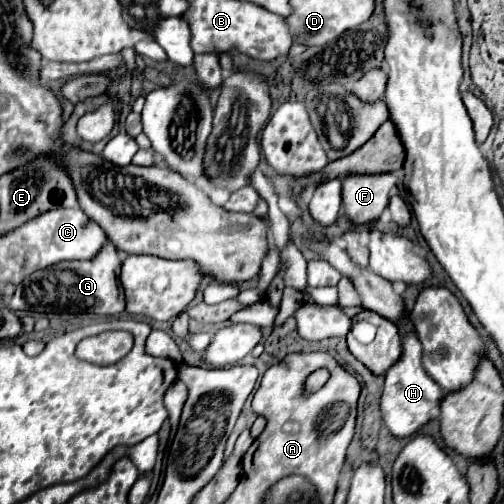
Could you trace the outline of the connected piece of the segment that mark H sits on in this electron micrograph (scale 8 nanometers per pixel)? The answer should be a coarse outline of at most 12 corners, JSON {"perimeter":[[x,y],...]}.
{"perimeter":[[400,329],[404,353],[386,373],[382,423],[394,437],[422,431],[442,389],[422,367],[422,343]]}

